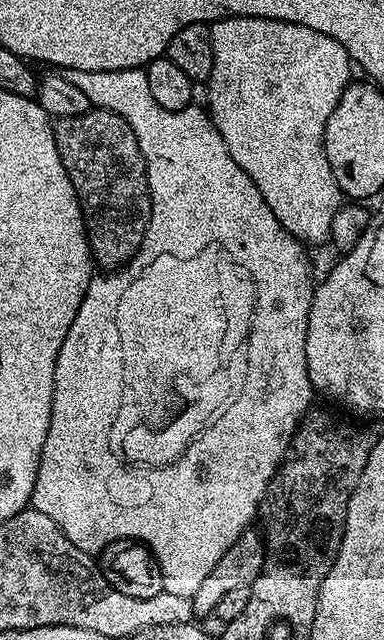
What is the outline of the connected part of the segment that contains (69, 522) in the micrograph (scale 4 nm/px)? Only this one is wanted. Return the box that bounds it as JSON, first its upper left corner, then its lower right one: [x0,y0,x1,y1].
[30,68,316,598]

